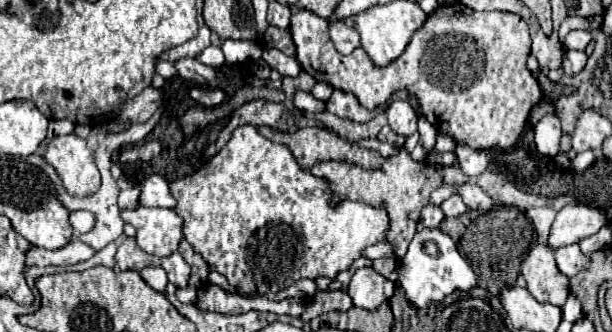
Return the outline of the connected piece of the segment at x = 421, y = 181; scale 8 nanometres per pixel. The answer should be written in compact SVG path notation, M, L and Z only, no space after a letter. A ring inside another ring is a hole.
M383 126L379 132L381 142L397 142L401 144L401 152L397 156L385 158L383 166L377 170L363 170L361 166L349 164L349 162L339 162L339 160L327 160L327 162L317 162L311 168L311 174L323 176L329 180L331 190L333 190L333 200L331 204L337 204L343 198L351 200L363 200L371 206L381 206L385 202L387 214L391 218L391 228L387 232L387 240L391 240L397 246L397 258L403 258L411 238L415 236L415 226L421 218L421 210L429 204L429 194L443 184L441 180L441 170L429 162L415 162L411 154L405 150L405 136L395 134L389 126Z

